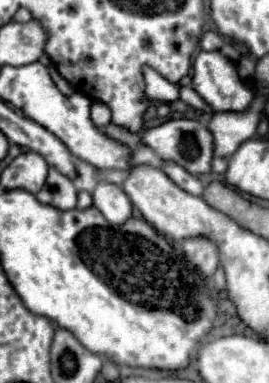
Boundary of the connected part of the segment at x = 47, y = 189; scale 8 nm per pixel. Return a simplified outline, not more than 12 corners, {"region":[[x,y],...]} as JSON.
{"region":[[50,166],[38,200],[58,210],[76,206],[76,188]]}

